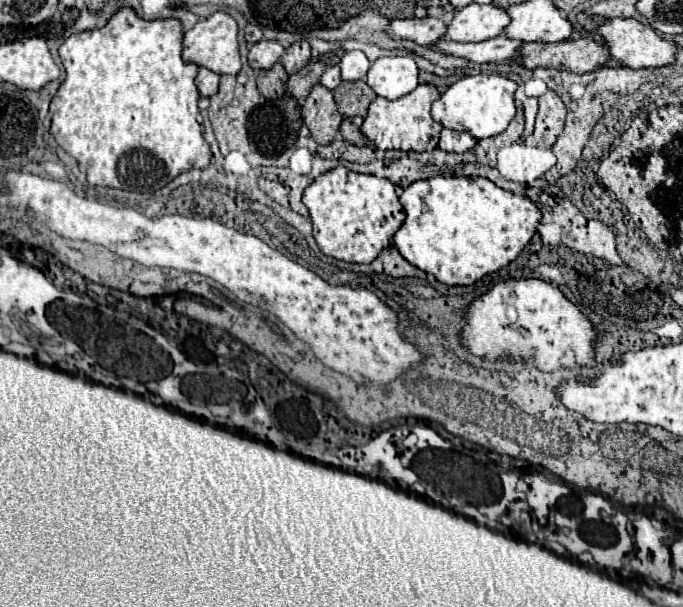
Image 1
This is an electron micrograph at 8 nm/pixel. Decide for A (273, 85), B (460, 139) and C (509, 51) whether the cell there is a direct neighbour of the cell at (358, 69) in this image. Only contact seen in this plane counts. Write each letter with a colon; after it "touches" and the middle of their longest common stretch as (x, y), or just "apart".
A: apart
B: apart
C: apart

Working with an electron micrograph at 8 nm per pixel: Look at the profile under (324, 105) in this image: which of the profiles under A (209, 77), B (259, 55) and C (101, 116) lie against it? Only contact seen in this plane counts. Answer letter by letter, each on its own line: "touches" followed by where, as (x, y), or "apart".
A: apart
B: apart
C: apart

